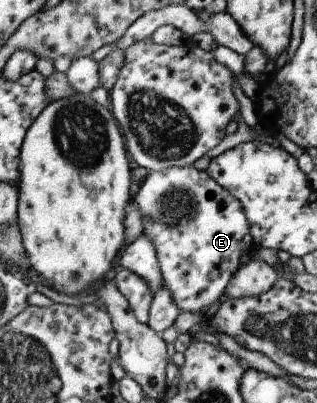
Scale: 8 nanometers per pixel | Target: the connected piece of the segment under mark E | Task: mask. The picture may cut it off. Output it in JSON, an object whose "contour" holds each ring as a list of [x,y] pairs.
{"contour":[[[176,166],[161,172],[149,172],[134,201],[143,213],[144,235],[153,241],[157,249],[162,277],[169,291],[173,291],[175,303],[181,307],[181,311],[206,314],[207,309],[213,307],[221,299],[221,295],[226,294],[233,275],[242,265],[241,259],[245,253],[243,249],[255,246],[248,215],[241,201],[213,180],[207,170],[199,171],[192,166]]]}

